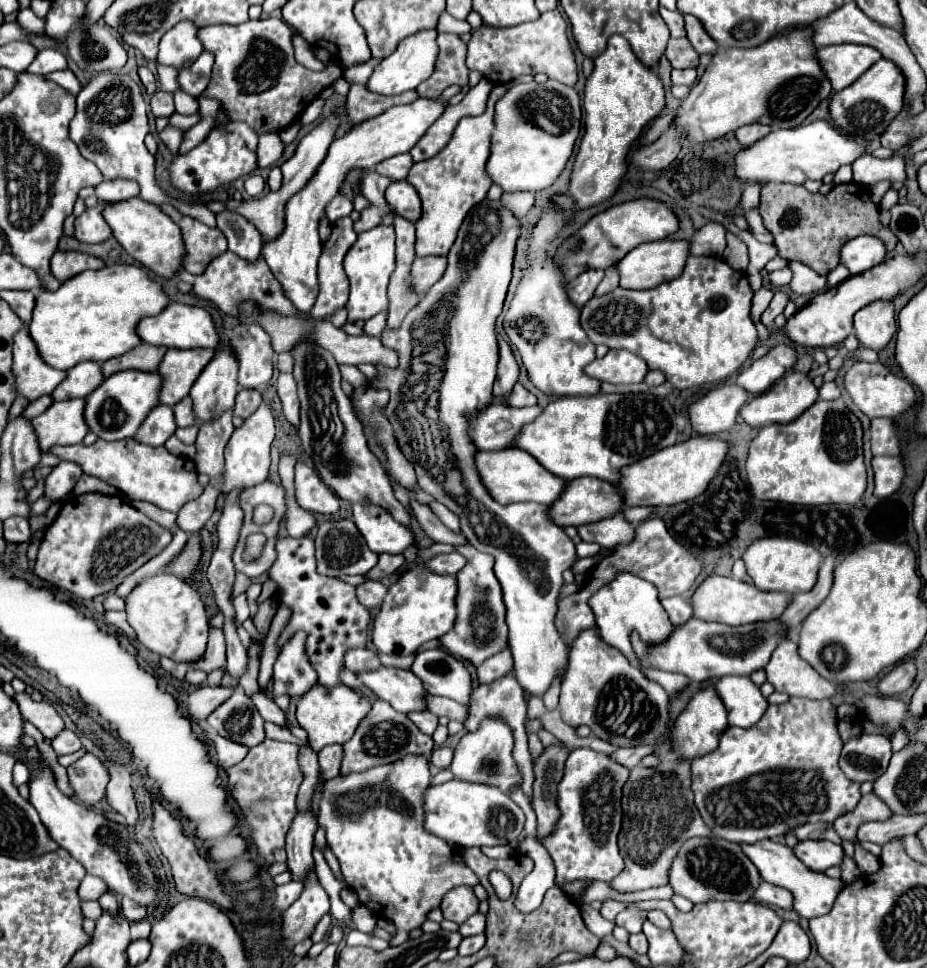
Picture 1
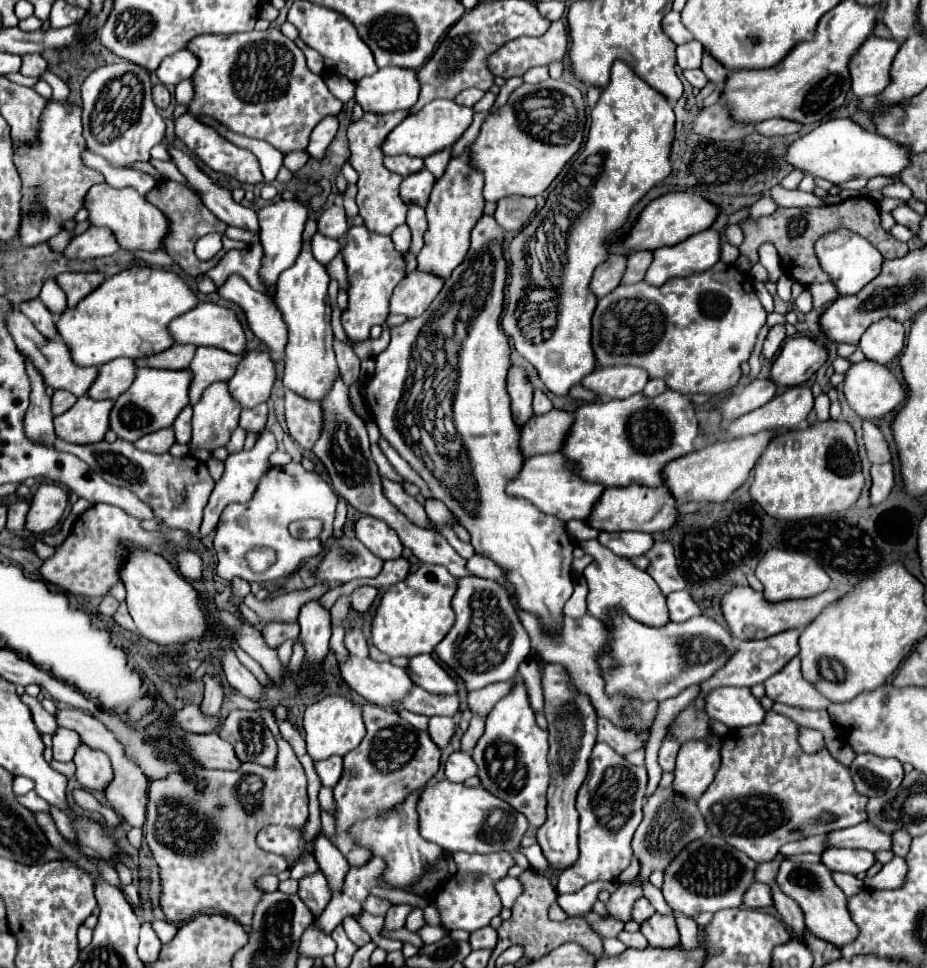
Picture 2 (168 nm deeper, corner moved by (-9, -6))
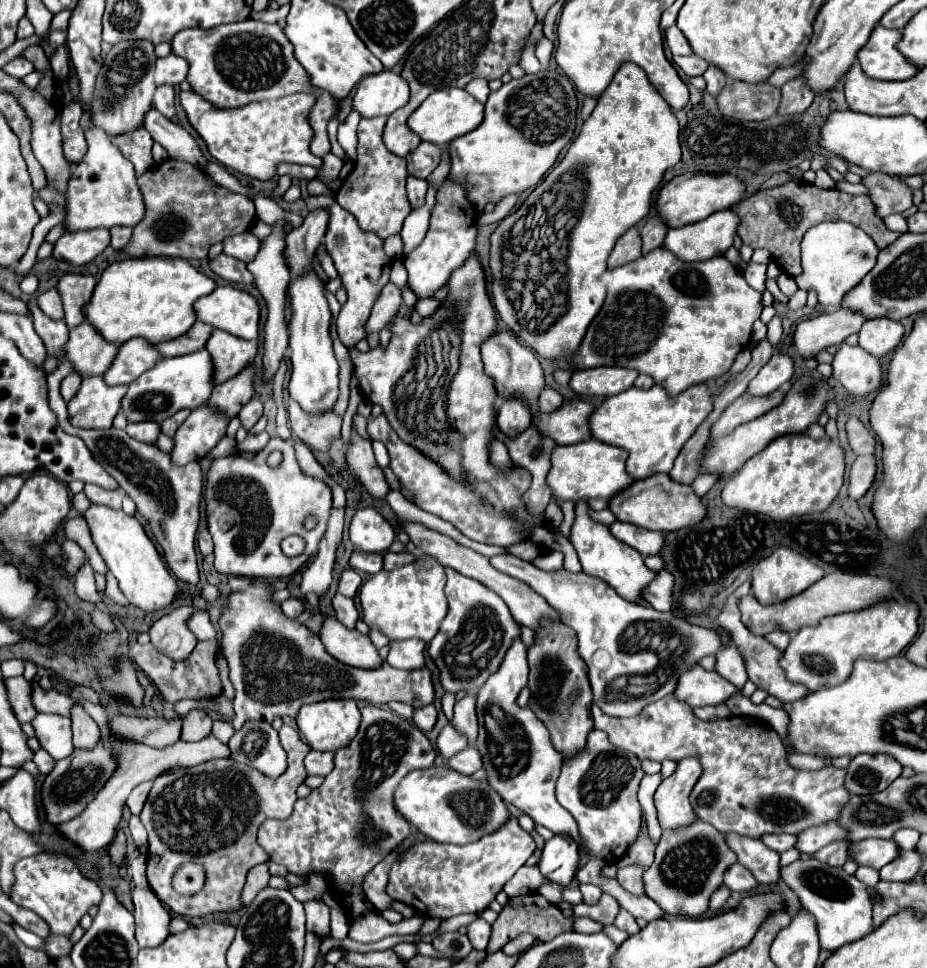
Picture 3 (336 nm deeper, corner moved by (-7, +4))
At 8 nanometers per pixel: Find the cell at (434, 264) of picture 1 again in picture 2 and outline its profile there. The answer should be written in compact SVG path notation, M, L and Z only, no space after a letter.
M412 270L402 282L394 288L390 298L390 314L404 314L406 318L420 316L430 302L442 290L444 280L422 270Z

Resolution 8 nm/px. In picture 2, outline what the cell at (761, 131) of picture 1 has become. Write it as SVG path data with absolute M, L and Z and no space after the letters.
M772 118L772 120L764 120L764 122L756 124L754 132L758 132L760 136L786 136L786 134L796 134L800 128L802 126L798 122Z

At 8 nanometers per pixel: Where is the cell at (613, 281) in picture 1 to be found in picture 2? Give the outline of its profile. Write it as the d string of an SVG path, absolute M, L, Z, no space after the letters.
M634 252L628 258L622 284L636 284L638 280L642 280L646 268L650 266L650 260L652 260L652 252Z

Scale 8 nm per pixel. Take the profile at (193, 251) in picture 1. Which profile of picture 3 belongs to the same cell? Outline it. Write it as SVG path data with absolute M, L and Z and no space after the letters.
M168 158L156 164L138 178L138 186L144 196L146 212L140 224L132 228L130 244L122 250L132 258L170 256L202 260L208 256L212 244L250 230L256 220L254 202L248 196L218 186L212 178L200 172L200 168L192 168L192 164L180 160Z

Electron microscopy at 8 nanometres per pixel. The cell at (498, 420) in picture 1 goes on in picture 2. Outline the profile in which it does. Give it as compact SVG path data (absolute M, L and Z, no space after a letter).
M550 410L542 416L534 414L530 422L520 428L520 454L524 454L524 458L530 458L536 454L558 452L570 424L572 414L564 410Z

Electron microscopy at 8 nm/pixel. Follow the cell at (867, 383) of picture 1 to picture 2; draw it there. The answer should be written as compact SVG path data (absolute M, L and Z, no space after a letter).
M862 360L850 366L844 378L844 396L850 404L850 408L864 420L882 418L888 412L892 412L896 406L900 406L906 400L906 390L898 382L898 378L882 364L872 360Z

